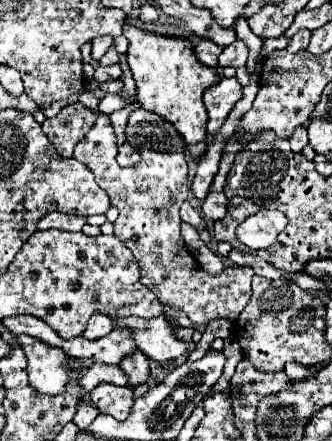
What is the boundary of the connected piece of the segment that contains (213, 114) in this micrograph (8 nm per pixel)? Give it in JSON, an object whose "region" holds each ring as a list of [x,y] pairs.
{"region":[[[222,78],[216,86],[204,92],[204,104],[208,110],[208,146],[212,146],[216,132],[228,118],[232,106],[242,98],[242,86],[236,78]]]}

